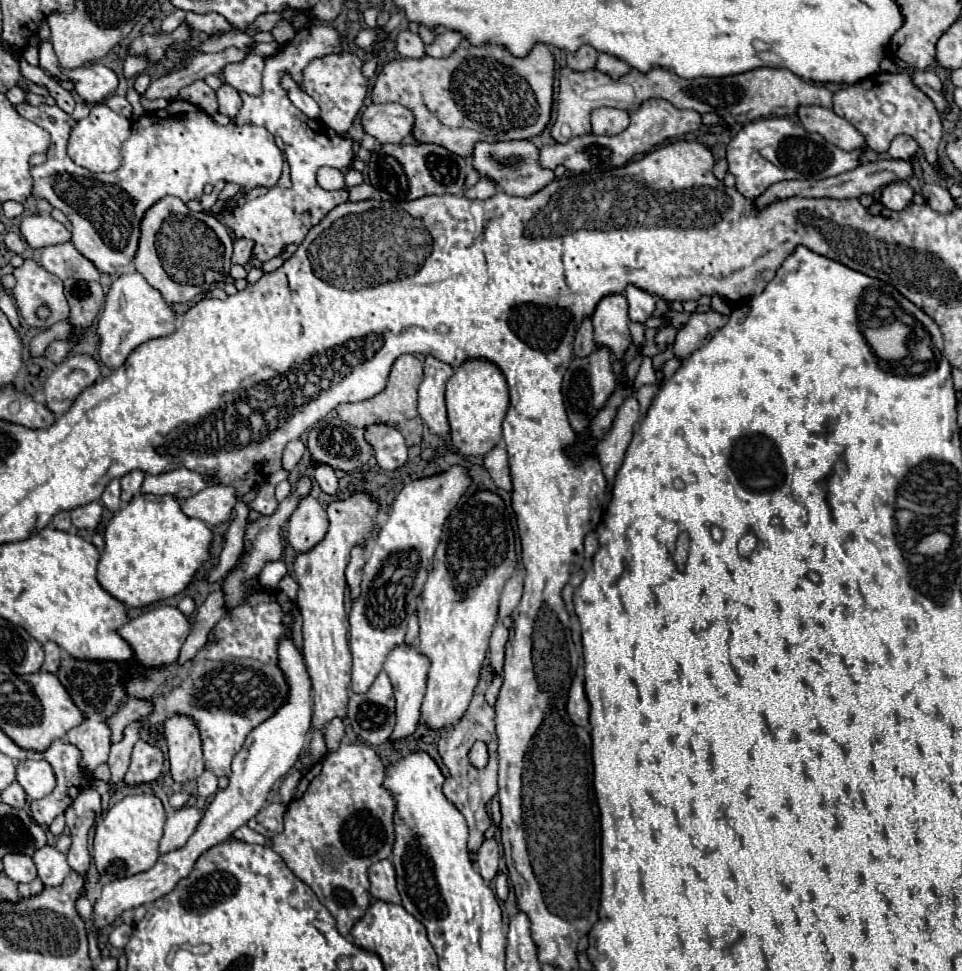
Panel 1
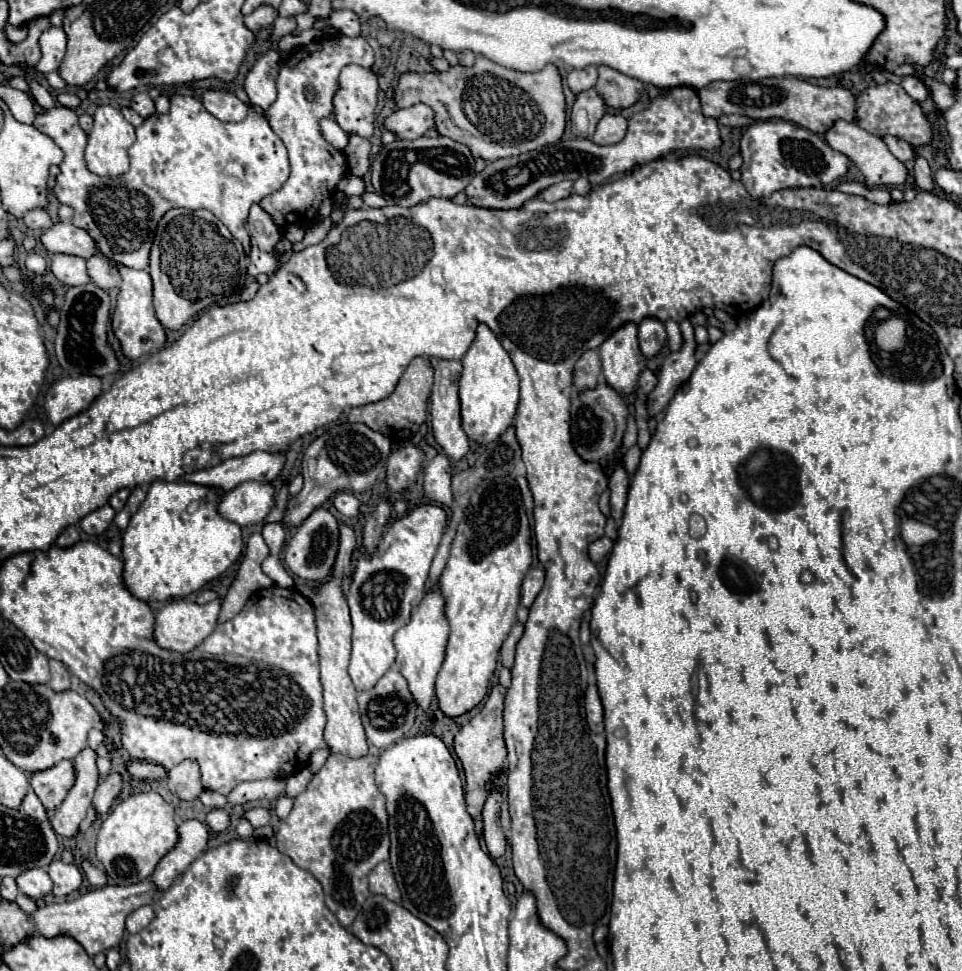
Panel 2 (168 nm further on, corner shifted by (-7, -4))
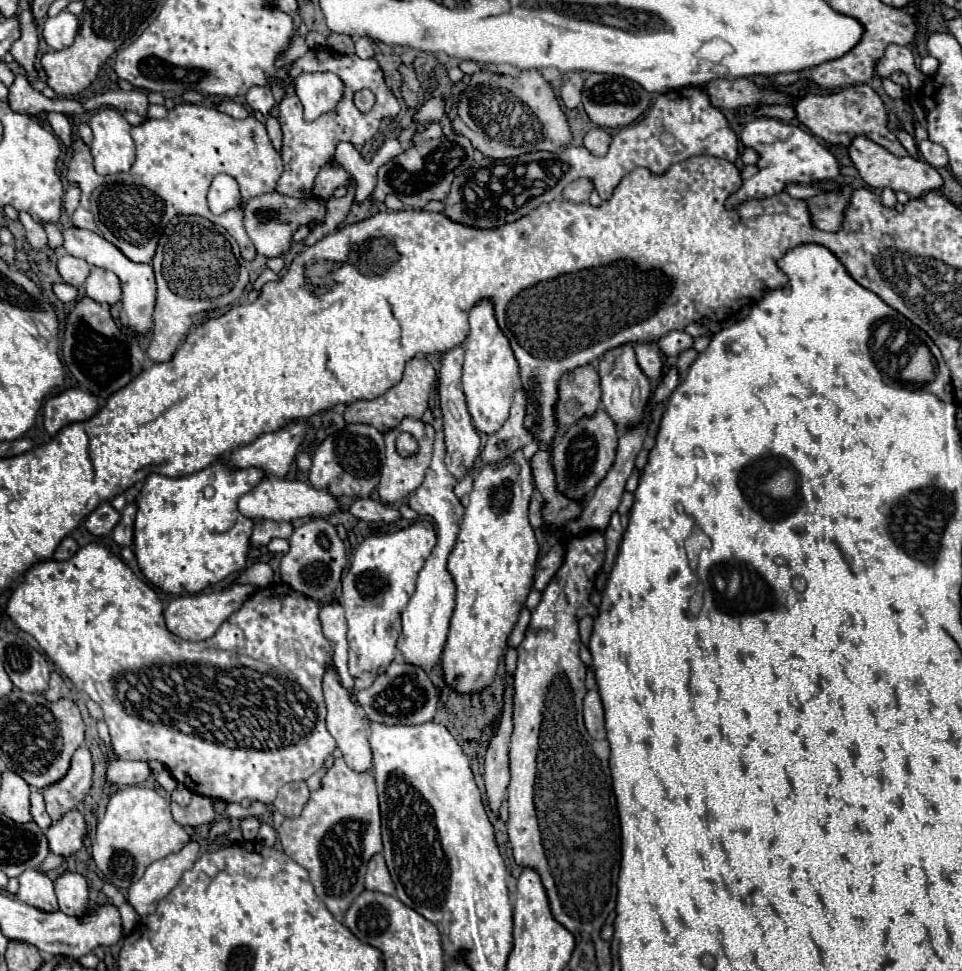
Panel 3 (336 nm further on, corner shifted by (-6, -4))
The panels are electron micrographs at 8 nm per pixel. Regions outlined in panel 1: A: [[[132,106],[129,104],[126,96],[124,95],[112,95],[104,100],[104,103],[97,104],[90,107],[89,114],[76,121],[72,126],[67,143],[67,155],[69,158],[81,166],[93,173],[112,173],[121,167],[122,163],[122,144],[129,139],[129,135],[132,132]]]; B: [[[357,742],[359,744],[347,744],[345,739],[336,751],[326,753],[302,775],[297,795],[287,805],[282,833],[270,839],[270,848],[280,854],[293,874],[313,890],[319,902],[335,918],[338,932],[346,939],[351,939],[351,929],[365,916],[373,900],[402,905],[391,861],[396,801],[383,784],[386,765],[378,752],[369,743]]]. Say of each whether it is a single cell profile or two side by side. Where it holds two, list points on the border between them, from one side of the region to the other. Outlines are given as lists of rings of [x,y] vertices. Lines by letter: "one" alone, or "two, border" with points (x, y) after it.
A: two, border (103, 103), (117, 113), (131, 121)
B: two, border (390, 860), (388, 858), (380, 859), (368, 868), (369, 894), (373, 899)

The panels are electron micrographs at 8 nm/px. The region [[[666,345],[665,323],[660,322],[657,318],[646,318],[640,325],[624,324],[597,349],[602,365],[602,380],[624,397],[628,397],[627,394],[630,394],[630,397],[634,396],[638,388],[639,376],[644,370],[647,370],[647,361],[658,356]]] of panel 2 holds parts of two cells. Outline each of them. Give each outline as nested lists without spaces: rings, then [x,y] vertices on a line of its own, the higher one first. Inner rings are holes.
[[[646,318],[637,325],[638,342],[644,357],[649,359],[658,356],[667,345],[667,332],[665,323],[657,318]]]
[[[626,323],[597,349],[602,365],[602,380],[624,397],[634,396],[639,376],[647,370],[647,358],[640,350],[637,325]]]

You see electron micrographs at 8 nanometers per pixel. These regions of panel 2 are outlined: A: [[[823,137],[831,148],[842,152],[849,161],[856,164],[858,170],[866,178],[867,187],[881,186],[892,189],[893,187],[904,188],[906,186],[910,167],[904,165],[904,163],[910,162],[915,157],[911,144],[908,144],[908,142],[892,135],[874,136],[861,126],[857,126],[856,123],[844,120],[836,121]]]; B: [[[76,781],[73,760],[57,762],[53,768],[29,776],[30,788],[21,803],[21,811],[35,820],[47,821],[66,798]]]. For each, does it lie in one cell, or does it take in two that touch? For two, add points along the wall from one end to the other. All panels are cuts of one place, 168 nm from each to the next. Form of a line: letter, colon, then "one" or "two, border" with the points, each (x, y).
A: two, border (882, 137), (881, 139), (887, 149), (903, 163)
B: two, border (30, 788), (40, 802), (49, 817)

